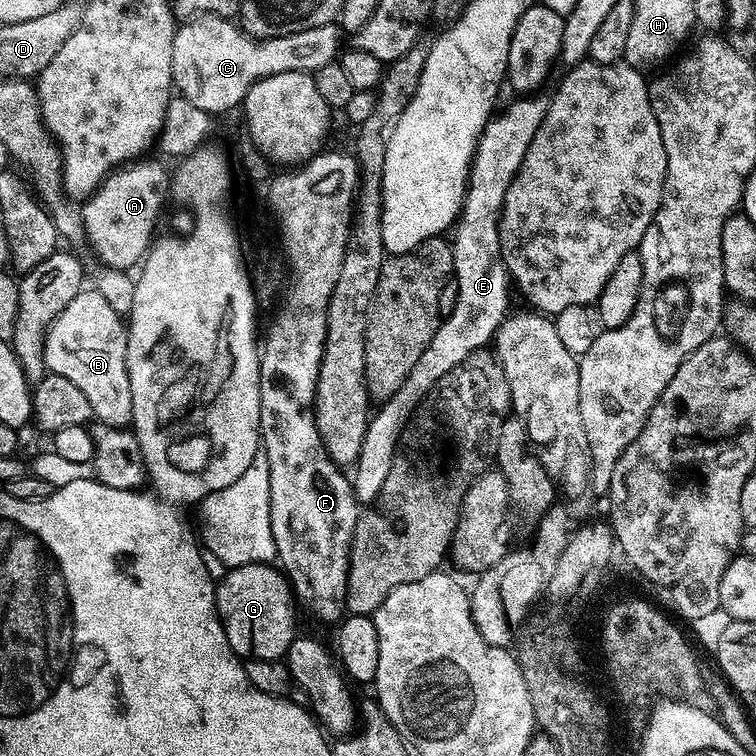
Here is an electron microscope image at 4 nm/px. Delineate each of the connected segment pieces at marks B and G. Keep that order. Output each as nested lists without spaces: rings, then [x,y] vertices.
[[[85,290],[78,294],[78,298],[74,298],[74,302],[70,302],[70,306],[66,306],[66,310],[62,310],[62,314],[58,314],[58,318],[54,318],[54,322],[48,327],[46,334],[46,346],[44,347],[44,357],[46,358],[46,366],[48,372],[54,374],[62,374],[62,378],[70,378],[70,382],[74,382],[74,386],[78,386],[78,390],[82,390],[82,394],[86,394],[86,398],[90,398],[90,406],[92,407],[93,417],[99,423],[109,424],[115,428],[123,428],[131,425],[132,422],[132,399],[130,398],[130,374],[126,370],[126,346],[128,345],[128,330],[125,321],[122,319],[121,313],[114,310],[114,306],[110,306],[110,302],[106,302],[106,298],[102,298],[102,294],[98,294],[94,290]]]
[[[271,563],[240,565],[237,568],[227,569],[223,578],[216,584],[216,615],[219,616],[226,638],[230,642],[230,646],[236,651],[237,656],[247,658],[248,660],[279,660],[287,657],[290,646],[298,639],[298,631],[296,632],[296,608],[298,612],[298,604],[294,599],[294,589],[288,582],[288,577],[284,575],[279,567],[273,566]]]

